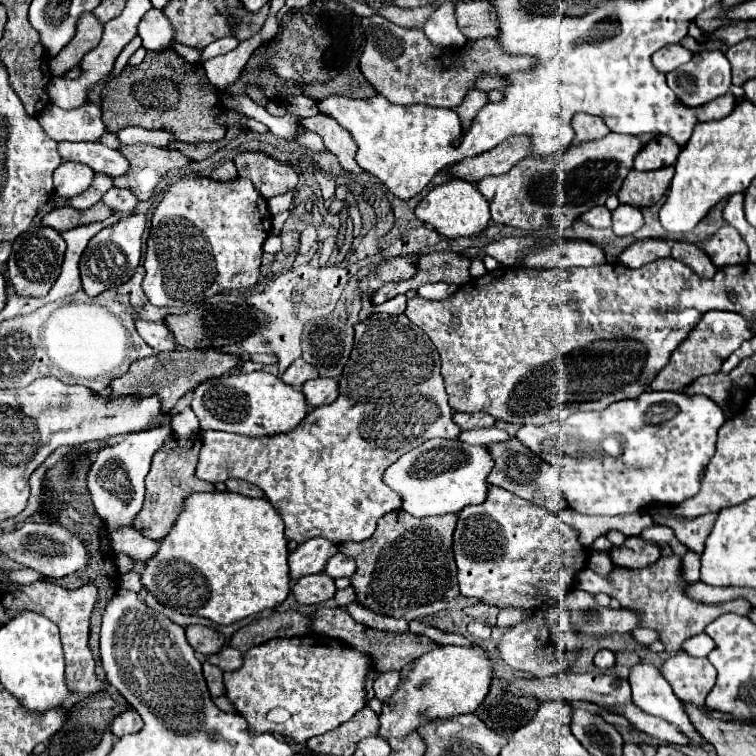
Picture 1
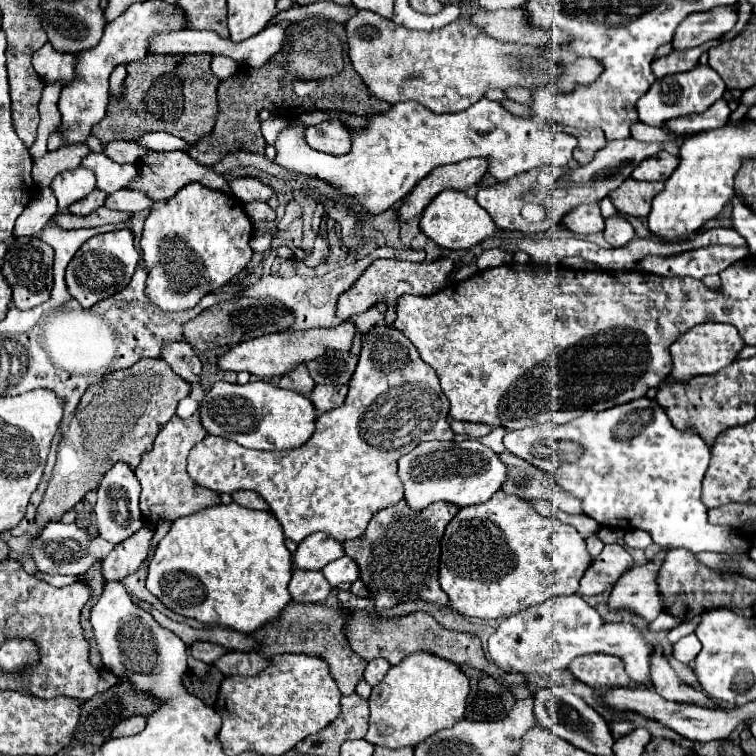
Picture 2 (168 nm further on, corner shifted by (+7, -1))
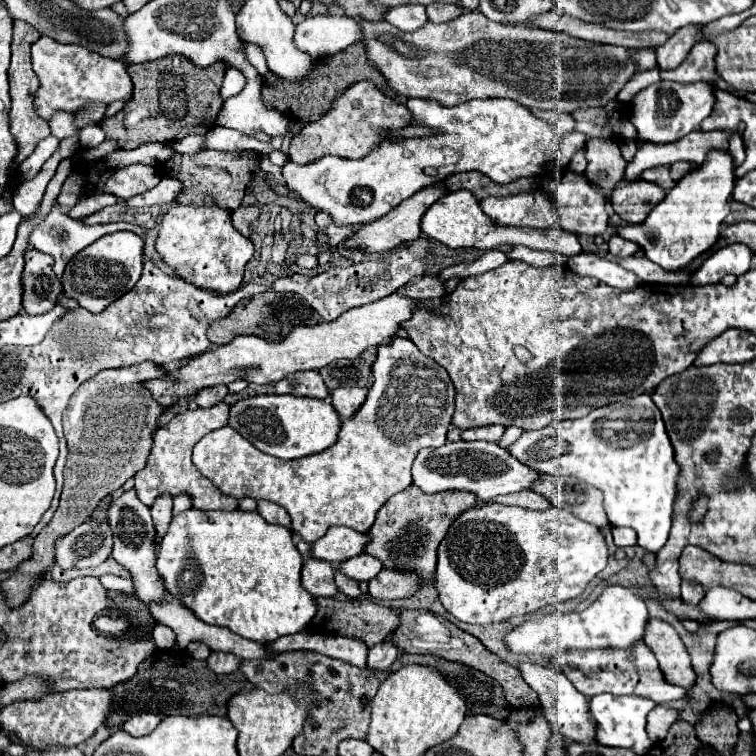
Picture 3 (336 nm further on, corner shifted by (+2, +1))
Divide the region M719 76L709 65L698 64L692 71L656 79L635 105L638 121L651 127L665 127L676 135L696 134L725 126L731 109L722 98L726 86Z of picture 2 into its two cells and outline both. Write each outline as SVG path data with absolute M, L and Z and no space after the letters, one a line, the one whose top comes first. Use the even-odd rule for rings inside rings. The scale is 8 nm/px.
M698 64L692 71L656 79L635 105L638 121L651 127L664 128L666 122L672 122L672 119L704 113L722 98L726 90L725 83L719 76L709 65Z
M721 98L704 113L691 114L686 118L672 119L672 122L666 122L665 128L676 135L687 132L696 134L725 126L730 115L731 109L729 105Z

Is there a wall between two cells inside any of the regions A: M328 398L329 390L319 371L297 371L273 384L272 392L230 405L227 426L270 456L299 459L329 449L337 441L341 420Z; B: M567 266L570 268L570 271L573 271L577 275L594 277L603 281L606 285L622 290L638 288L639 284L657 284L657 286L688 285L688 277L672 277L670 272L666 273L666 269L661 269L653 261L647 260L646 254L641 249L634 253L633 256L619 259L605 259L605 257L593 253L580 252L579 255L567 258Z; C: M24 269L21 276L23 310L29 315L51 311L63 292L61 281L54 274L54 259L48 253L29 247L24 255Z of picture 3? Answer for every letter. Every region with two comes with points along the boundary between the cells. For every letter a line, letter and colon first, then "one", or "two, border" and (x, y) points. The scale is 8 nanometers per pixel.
A: two, border (272, 392), (291, 393), (327, 400)
B: two, border (618, 259), (620, 265), (631, 270), (643, 283)
C: one

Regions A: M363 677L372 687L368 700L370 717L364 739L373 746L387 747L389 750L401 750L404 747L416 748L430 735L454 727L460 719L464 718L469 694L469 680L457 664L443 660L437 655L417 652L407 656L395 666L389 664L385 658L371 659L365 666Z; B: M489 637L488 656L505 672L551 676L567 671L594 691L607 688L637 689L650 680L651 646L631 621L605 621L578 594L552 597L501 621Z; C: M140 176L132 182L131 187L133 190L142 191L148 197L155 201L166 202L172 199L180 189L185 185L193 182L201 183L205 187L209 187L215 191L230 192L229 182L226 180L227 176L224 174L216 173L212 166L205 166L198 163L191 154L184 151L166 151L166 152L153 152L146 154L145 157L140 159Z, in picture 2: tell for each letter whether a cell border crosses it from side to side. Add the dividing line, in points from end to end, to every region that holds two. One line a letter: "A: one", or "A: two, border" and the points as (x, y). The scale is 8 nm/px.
A: two, border (392, 666), (382, 678), (372, 688)
B: two, border (567, 670), (567, 666), (581, 654), (611, 653), (621, 659), (624, 670), (639, 685)
C: one

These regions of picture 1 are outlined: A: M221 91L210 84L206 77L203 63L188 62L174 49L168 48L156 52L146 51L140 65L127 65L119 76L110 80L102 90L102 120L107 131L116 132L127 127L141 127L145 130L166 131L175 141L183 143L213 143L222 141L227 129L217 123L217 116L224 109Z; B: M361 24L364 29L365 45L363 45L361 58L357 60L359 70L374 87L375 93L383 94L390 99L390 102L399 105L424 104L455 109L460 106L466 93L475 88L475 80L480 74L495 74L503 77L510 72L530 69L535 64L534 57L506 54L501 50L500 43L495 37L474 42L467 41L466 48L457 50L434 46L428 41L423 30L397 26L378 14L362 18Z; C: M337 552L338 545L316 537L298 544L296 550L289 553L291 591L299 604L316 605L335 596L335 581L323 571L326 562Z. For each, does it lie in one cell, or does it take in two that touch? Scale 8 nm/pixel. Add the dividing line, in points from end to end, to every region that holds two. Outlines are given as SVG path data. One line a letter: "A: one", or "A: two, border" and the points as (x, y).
A: one
B: one
C: two, border (322, 572), (303, 575), (292, 582)

